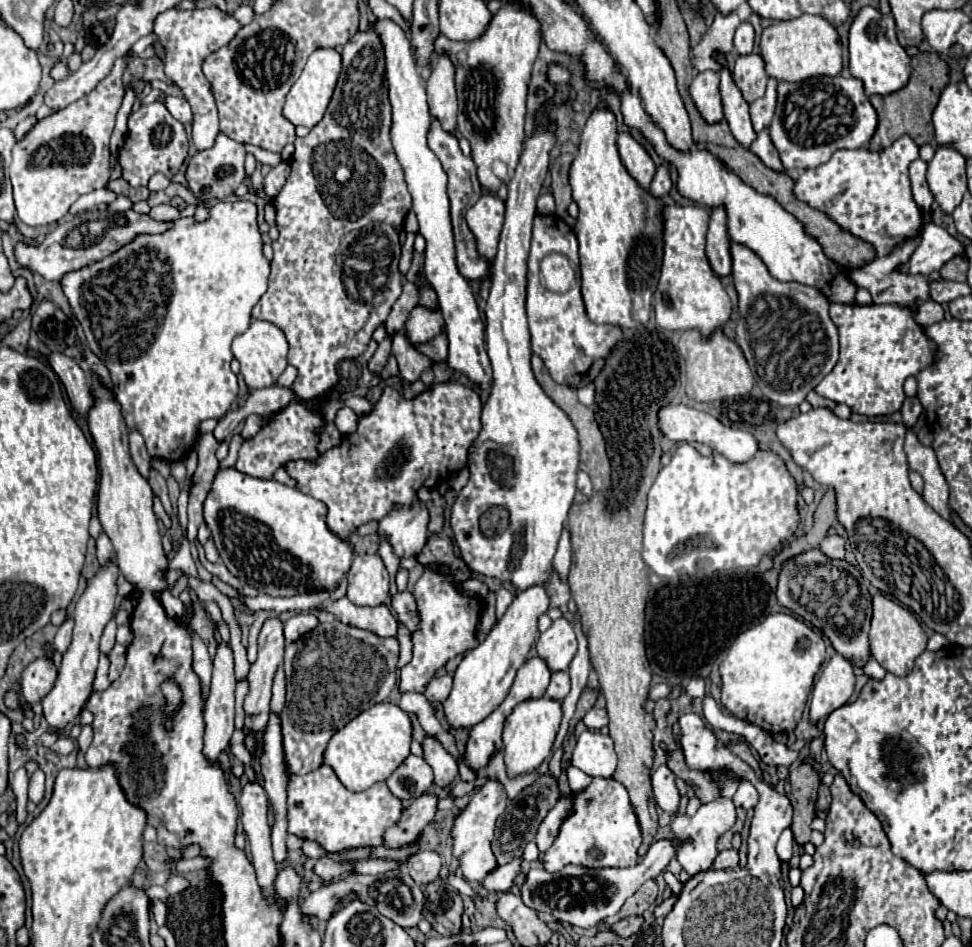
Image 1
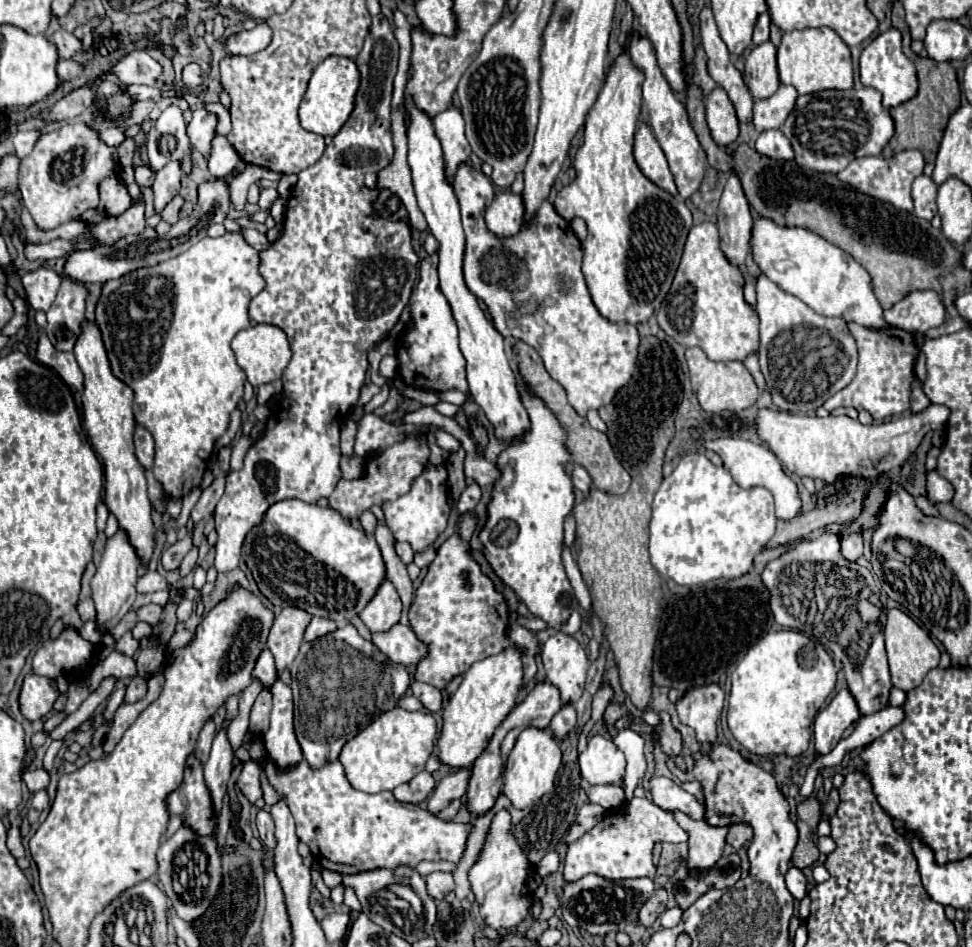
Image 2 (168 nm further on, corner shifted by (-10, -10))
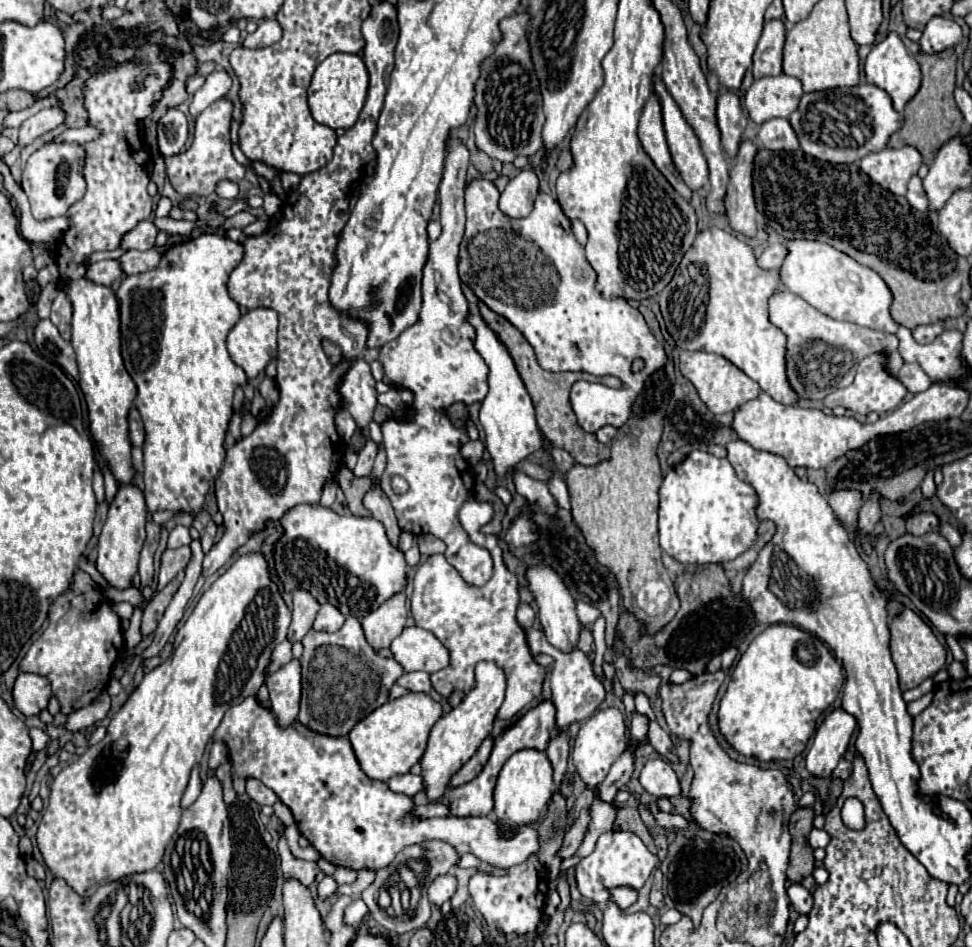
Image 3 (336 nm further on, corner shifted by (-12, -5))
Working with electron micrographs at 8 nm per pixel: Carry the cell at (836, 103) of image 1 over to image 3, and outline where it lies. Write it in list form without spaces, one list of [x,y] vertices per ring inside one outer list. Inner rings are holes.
[[[858,84],[852,88],[834,88],[834,90],[804,94],[800,100],[800,106],[790,116],[790,124],[800,140],[800,148],[804,154],[824,162],[832,162],[832,164],[852,164],[870,152],[882,150],[890,134],[904,124],[904,118],[894,110],[890,96],[884,90],[880,90],[874,84]]]

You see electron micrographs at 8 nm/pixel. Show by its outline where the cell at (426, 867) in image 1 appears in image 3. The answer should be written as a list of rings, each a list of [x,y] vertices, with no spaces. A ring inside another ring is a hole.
[[[444,874],[444,876],[438,876],[430,884],[428,898],[436,906],[442,906],[446,900],[450,900],[454,896],[454,892],[456,892],[456,878],[454,878],[454,874]]]

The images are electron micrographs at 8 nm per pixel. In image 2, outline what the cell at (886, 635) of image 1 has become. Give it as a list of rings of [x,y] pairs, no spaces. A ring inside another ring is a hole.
[[[888,609],[888,623],[886,623],[886,651],[888,651],[888,663],[890,663],[890,673],[892,673],[892,683],[894,687],[902,691],[910,691],[918,687],[924,679],[924,675],[938,667],[940,663],[940,651],[930,639],[930,635],[914,623],[906,613],[900,609]]]

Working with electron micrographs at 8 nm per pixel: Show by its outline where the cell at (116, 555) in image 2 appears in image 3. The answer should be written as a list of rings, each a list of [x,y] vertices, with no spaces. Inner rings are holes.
[[[122,486],[118,488],[116,500],[110,504],[106,524],[100,534],[98,544],[98,560],[96,568],[102,578],[114,586],[116,590],[126,590],[134,582],[134,574],[138,572],[140,550],[146,540],[146,502],[142,492],[136,486]]]

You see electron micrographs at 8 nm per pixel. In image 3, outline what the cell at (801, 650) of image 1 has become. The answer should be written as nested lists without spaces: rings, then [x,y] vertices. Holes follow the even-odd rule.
[[[772,624],[742,654],[718,710],[720,730],[740,754],[770,762],[792,760],[806,748],[818,716],[836,700],[844,682],[842,666],[822,642],[818,656],[814,642],[806,630]]]

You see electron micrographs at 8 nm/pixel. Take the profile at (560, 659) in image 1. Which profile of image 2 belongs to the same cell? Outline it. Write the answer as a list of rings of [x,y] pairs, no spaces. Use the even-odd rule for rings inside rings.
[[[556,633],[542,645],[542,663],[546,679],[560,691],[562,703],[574,705],[582,697],[590,665],[582,645],[566,633]]]

